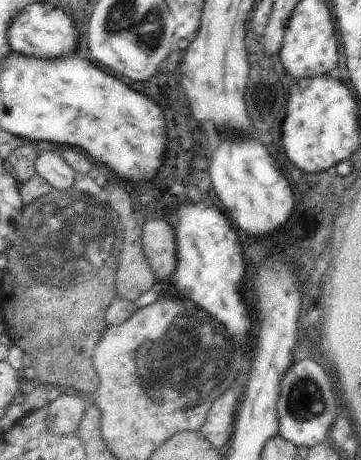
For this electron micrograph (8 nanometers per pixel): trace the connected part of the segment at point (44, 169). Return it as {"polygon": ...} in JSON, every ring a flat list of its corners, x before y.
{"polygon":[[41,151,35,160,36,174,52,189,70,191,75,185,76,171,63,159,61,152]]}

